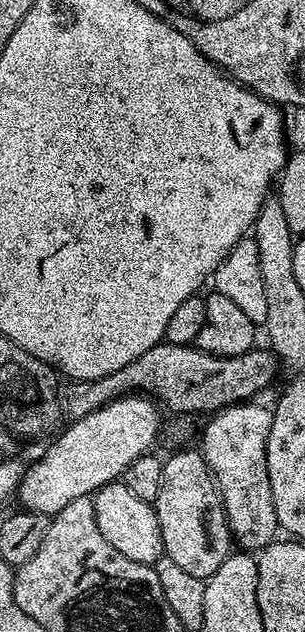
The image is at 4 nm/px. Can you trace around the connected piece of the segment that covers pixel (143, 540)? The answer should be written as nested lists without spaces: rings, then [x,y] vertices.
[[[123,480],[111,481],[97,489],[92,497],[94,503],[94,519],[98,519],[98,531],[114,551],[122,551],[126,559],[134,559],[134,563],[155,566],[156,562],[164,556],[162,543],[162,527],[158,527],[158,515],[153,502],[138,499],[130,487],[124,485]]]

